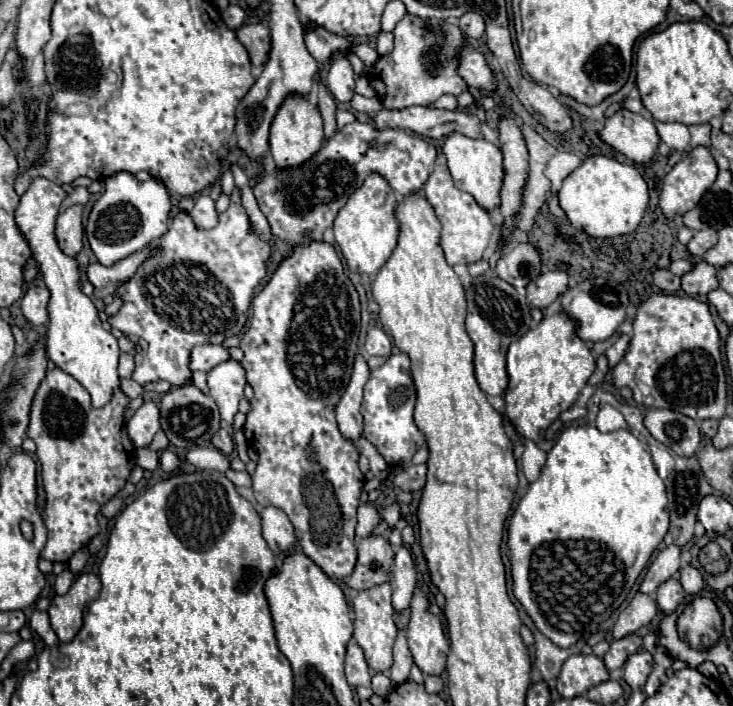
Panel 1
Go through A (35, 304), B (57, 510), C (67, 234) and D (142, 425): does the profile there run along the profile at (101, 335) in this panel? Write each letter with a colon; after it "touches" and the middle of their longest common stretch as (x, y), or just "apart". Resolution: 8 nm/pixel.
A: touches (47, 303)
B: touches (84, 387)
C: touches (58, 240)
D: apart

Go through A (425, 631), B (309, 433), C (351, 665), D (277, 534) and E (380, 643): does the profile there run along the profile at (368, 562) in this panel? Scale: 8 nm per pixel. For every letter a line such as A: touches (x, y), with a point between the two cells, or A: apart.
A: apart
B: touches (356, 559)
C: apart
D: apart
E: touches (374, 586)

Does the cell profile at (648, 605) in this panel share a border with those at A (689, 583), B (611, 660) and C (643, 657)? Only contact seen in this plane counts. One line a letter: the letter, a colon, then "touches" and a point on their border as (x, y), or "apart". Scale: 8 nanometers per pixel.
A: apart
B: touches (623, 637)
C: apart

